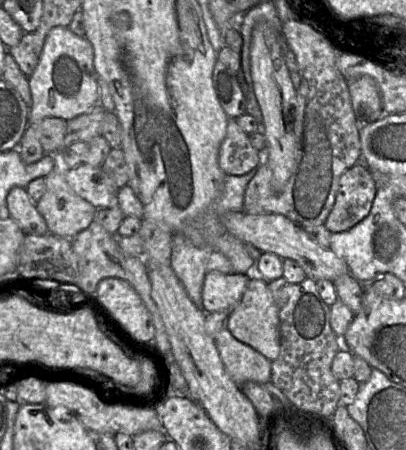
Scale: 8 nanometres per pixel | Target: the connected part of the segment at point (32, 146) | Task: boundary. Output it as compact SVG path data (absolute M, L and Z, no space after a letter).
M53 27L45 38L38 65L29 77L32 94L29 125L18 146L24 163L32 164L45 156L45 151L36 136L34 124L38 124L46 117L68 121L100 104L97 78L92 44L85 37L75 35L68 27Z

